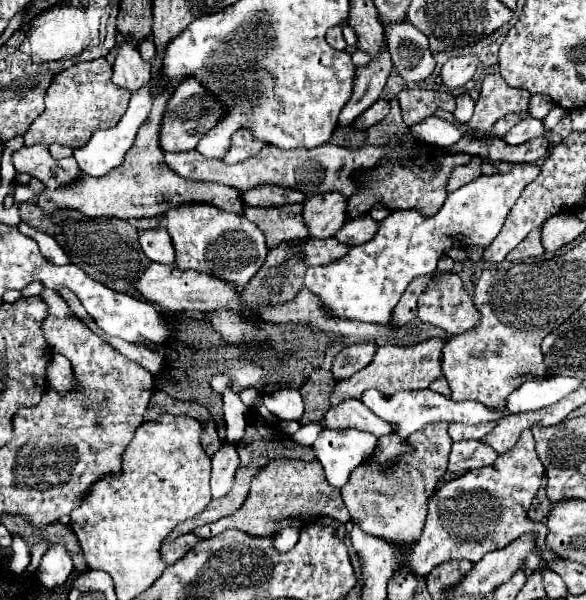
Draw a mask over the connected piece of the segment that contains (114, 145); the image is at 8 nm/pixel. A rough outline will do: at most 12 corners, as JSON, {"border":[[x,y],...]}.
{"border":[[133,92],[117,126],[73,150],[79,168],[105,176],[123,162],[161,92]]}

